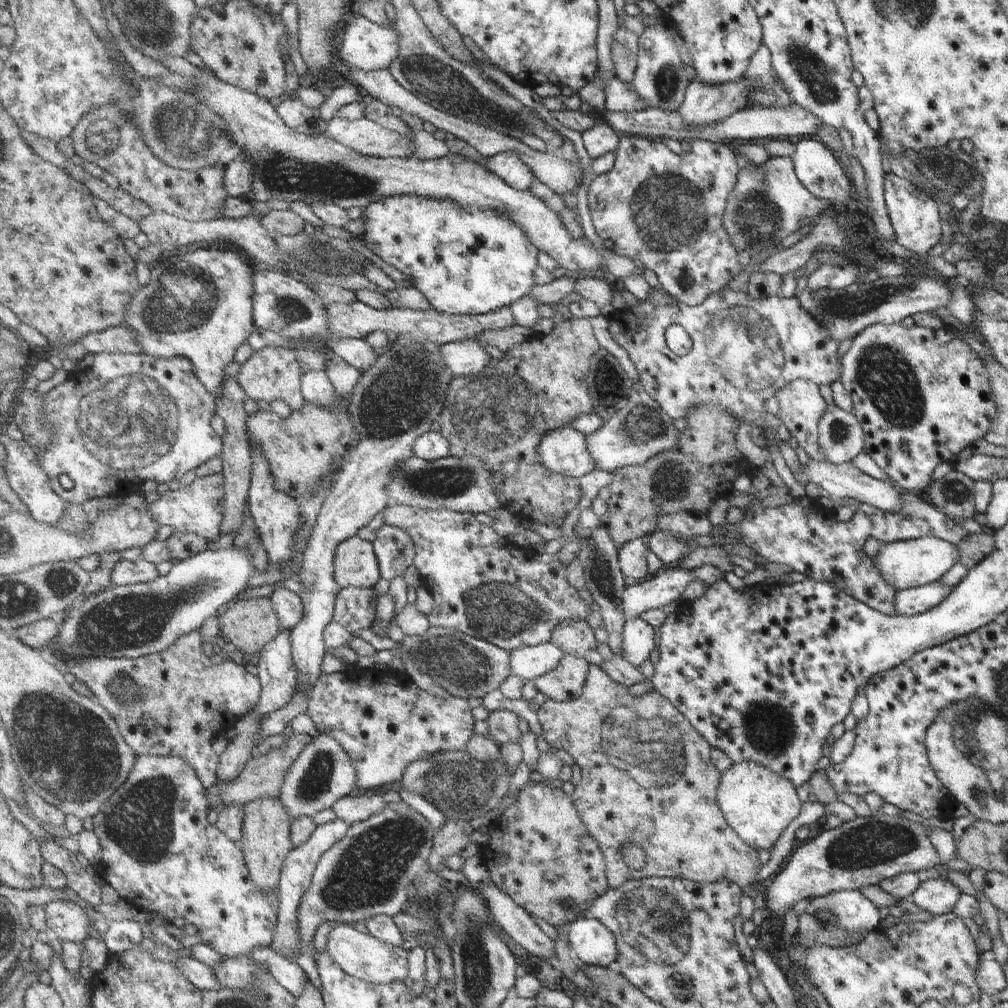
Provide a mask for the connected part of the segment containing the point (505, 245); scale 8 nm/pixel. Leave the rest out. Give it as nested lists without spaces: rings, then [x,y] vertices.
[[[395,196],[388,197],[369,204],[361,216],[365,221],[364,244],[375,255],[379,256],[384,262],[400,270],[401,273],[409,276],[416,287],[429,300],[432,309],[439,313],[449,315],[483,315],[486,313],[509,307],[515,302],[523,299],[531,293],[536,285],[534,280],[537,271],[537,254],[539,250],[525,237],[525,234],[510,220],[506,215],[498,214],[496,211],[484,211],[477,208],[465,209],[462,205],[456,204],[451,200],[434,200],[423,196]]]

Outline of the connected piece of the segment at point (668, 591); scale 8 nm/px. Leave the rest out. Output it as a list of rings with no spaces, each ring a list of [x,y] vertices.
[[[664,566],[647,580],[630,583],[621,596],[626,620],[633,621],[648,611],[668,608],[671,602],[680,603],[683,590],[694,580],[697,579],[688,569]]]

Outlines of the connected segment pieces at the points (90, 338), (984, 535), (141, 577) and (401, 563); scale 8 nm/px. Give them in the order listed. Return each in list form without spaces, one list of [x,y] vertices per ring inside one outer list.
[[[123,326],[112,327],[107,331],[87,334],[78,341],[82,347],[91,353],[97,355],[100,353],[134,353],[138,354],[139,344],[136,344],[134,335]]]
[[[984,530],[979,534],[966,535],[958,544],[953,545],[960,563],[967,571],[988,556],[993,549],[992,532]]]
[[[123,559],[114,565],[112,571],[112,583],[115,586],[132,586],[140,583],[149,583],[159,577],[155,563],[146,559],[138,562]]]
[[[384,524],[377,530],[373,544],[382,578],[387,581],[403,577],[409,566],[417,565],[418,552],[415,544],[401,528]]]

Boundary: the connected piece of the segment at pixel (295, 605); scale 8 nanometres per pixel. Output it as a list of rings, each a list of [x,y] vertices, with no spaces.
[[[279,585],[270,596],[282,629],[293,631],[305,617],[305,606],[299,595]]]

